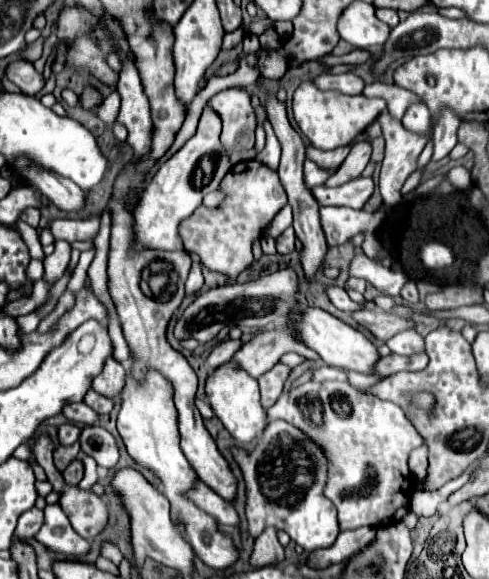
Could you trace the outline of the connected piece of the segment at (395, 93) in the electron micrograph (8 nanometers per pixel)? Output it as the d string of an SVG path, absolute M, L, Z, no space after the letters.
M374 82L370 84L368 88L370 96L376 96L376 98L384 98L388 102L388 112L392 118L396 120L402 120L402 116L406 114L406 110L412 106L412 102L420 102L424 104L422 98L418 98L414 92L406 90L406 88L400 88L396 84L384 84L384 82Z

